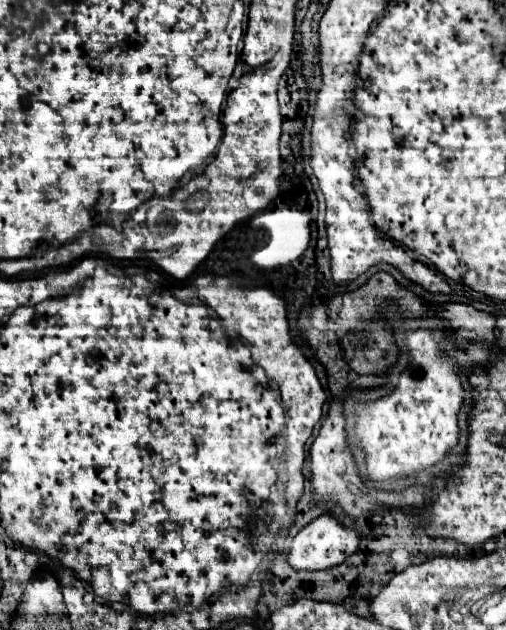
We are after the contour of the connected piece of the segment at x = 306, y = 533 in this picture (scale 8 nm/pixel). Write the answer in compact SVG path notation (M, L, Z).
M322 514L314 518L308 526L304 526L298 536L292 540L292 550L288 552L288 562L296 570L326 570L332 566L342 564L350 554L358 550L362 532L354 528L346 528L338 518L332 514Z

